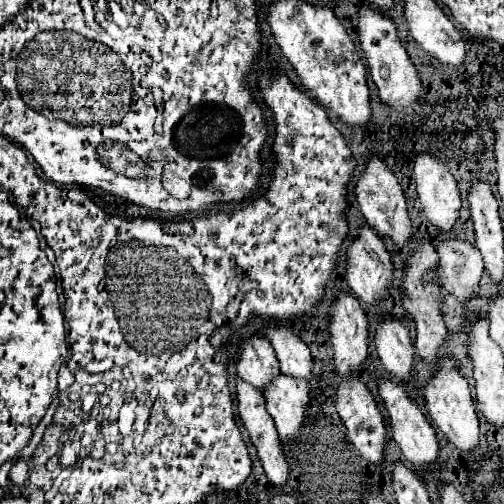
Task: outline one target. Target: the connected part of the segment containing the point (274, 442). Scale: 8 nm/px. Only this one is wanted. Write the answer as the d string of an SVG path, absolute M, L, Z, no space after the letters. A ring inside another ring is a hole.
M236 378L236 410L238 410L238 416L240 416L240 422L244 424L244 428L248 430L250 434L250 440L252 444L256 446L256 452L258 452L258 458L262 462L262 468L268 476L268 482L274 484L274 486L280 486L288 480L290 476L290 466L282 454L282 446L278 442L278 432L276 432L276 426L270 418L270 414L266 412L266 404L264 404L264 398L262 398L262 392L256 390L252 384L244 382L242 378Z

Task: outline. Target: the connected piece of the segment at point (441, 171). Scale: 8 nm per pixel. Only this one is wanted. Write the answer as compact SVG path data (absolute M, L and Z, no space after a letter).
M430 152L416 154L412 176L428 220L442 232L454 230L460 210L460 194L446 164Z

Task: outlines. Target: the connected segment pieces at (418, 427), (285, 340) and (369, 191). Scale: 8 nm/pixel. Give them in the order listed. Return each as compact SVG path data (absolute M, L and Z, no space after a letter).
M378 380L378 394L384 402L384 408L388 412L390 418L390 426L392 426L392 438L398 442L398 446L402 448L402 454L408 462L414 464L414 468L418 470L418 474L422 472L422 466L436 462L438 458L438 440L436 440L436 432L430 426L428 418L422 414L422 410L418 408L418 404L406 394L404 386L394 382L394 380Z
M264 326L262 332L276 350L280 370L288 376L308 380L312 372L312 356L308 346L286 326Z
M368 156L366 166L360 172L360 176L354 182L354 194L356 202L360 206L360 212L364 214L366 222L380 234L392 238L396 244L410 244L410 238L414 236L414 226L408 218L406 212L406 196L404 190L400 188L396 176L390 172L390 168L378 158L378 156Z

